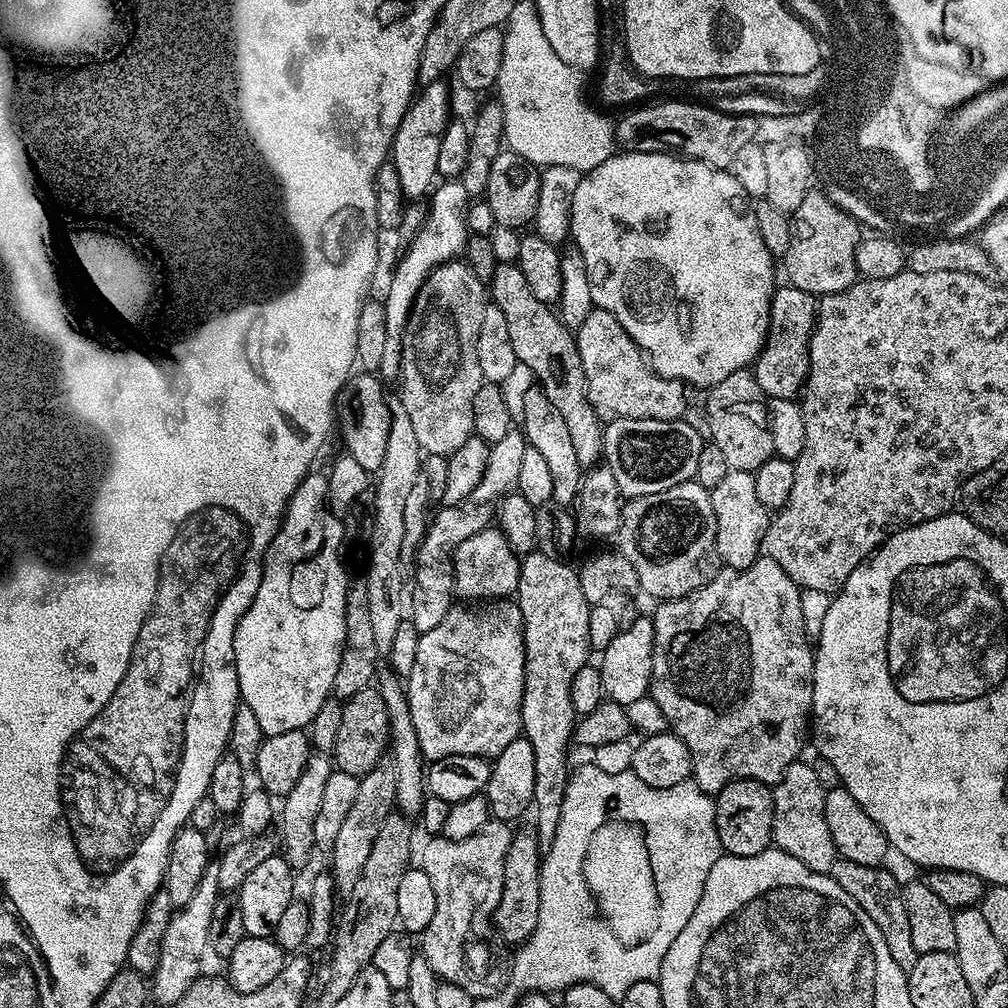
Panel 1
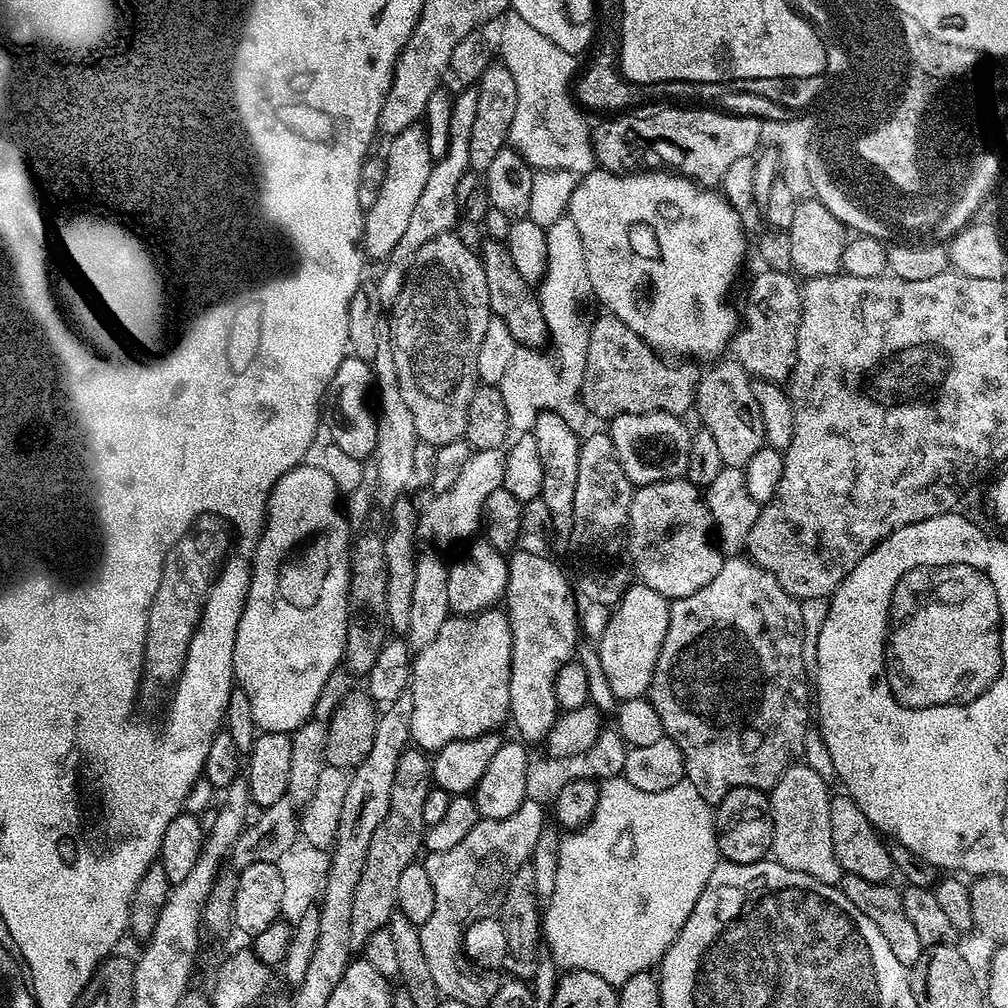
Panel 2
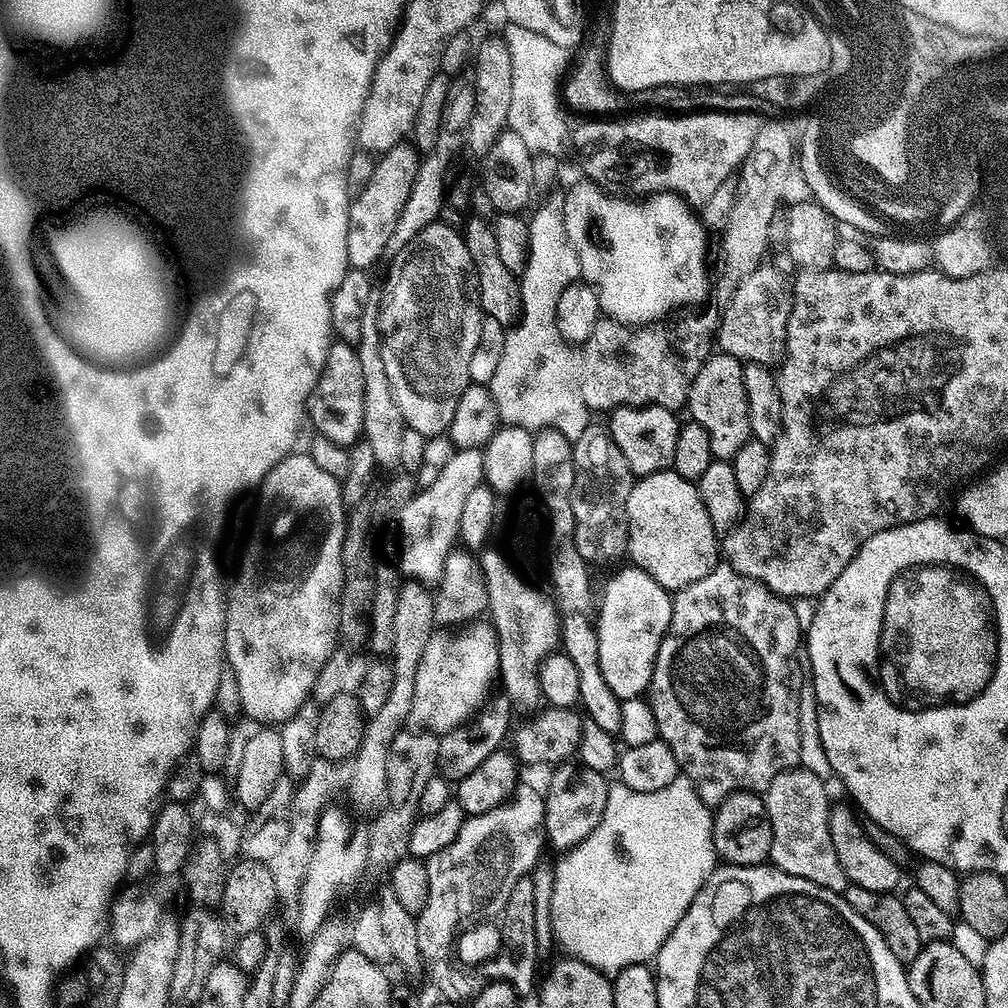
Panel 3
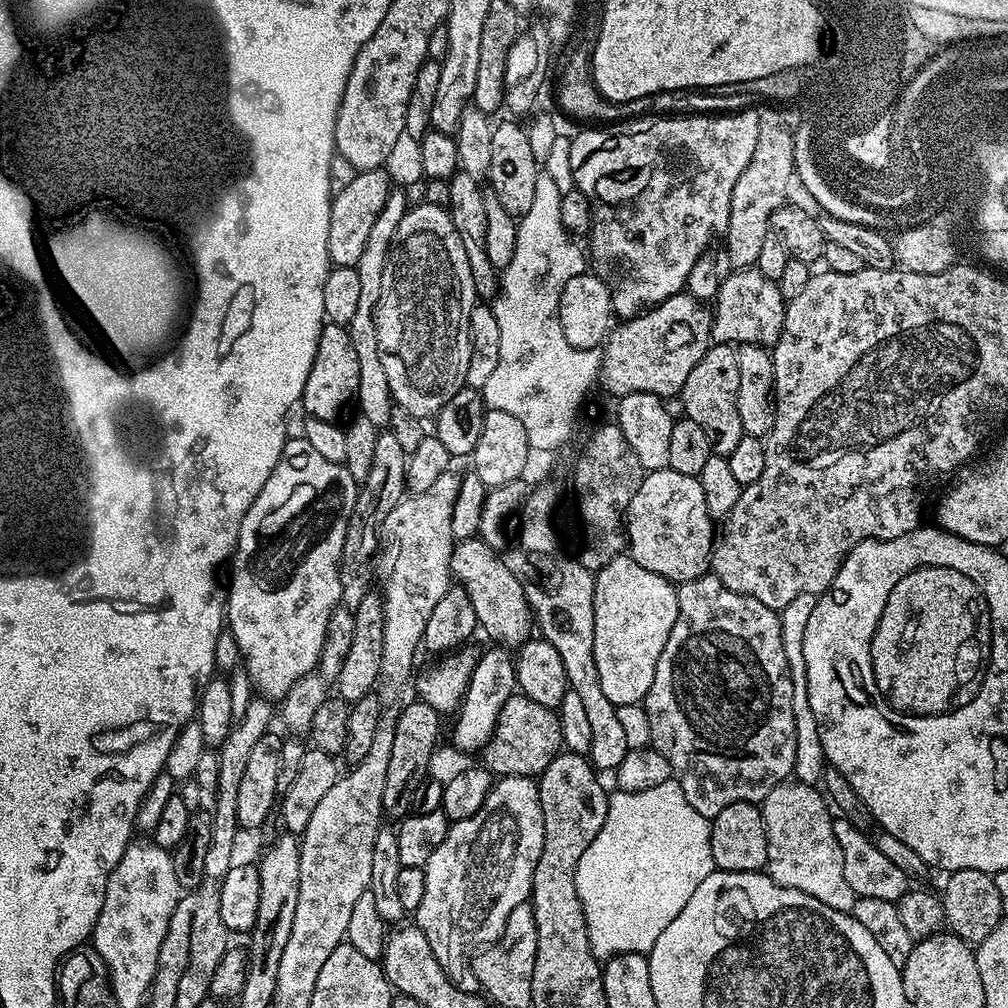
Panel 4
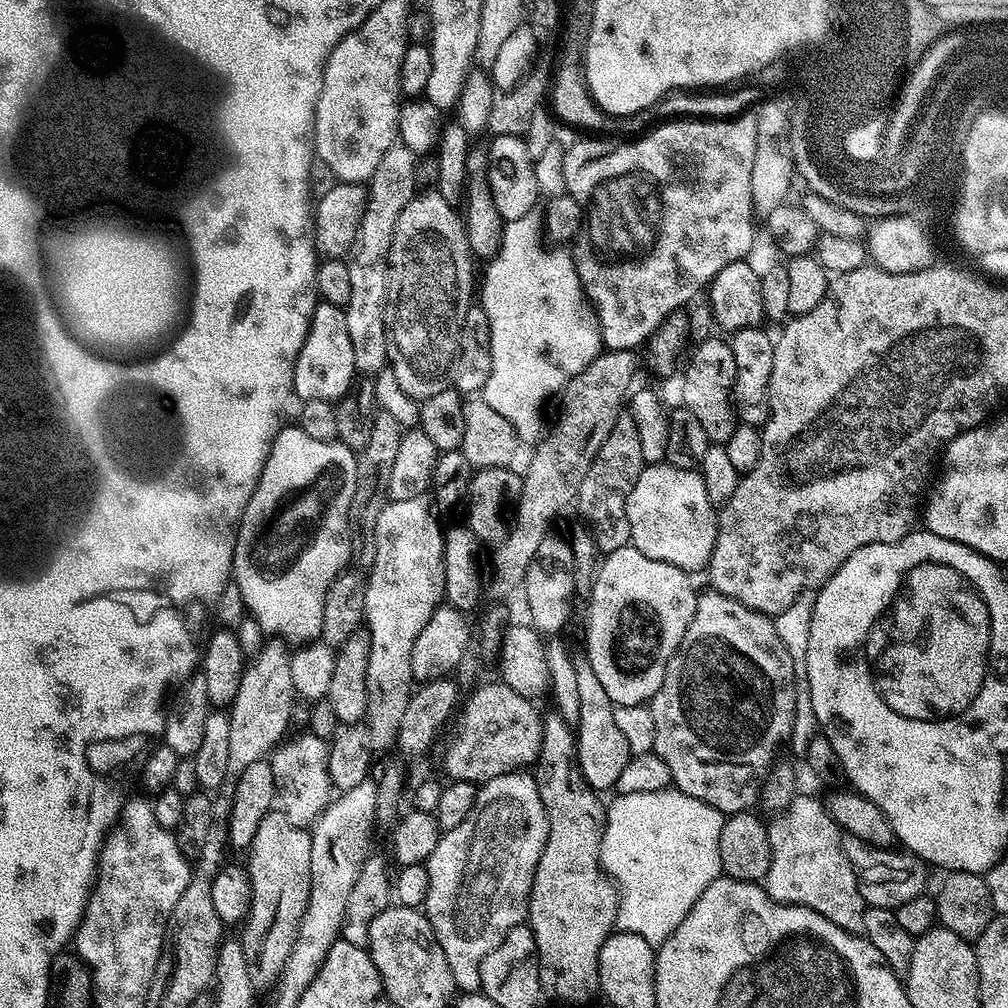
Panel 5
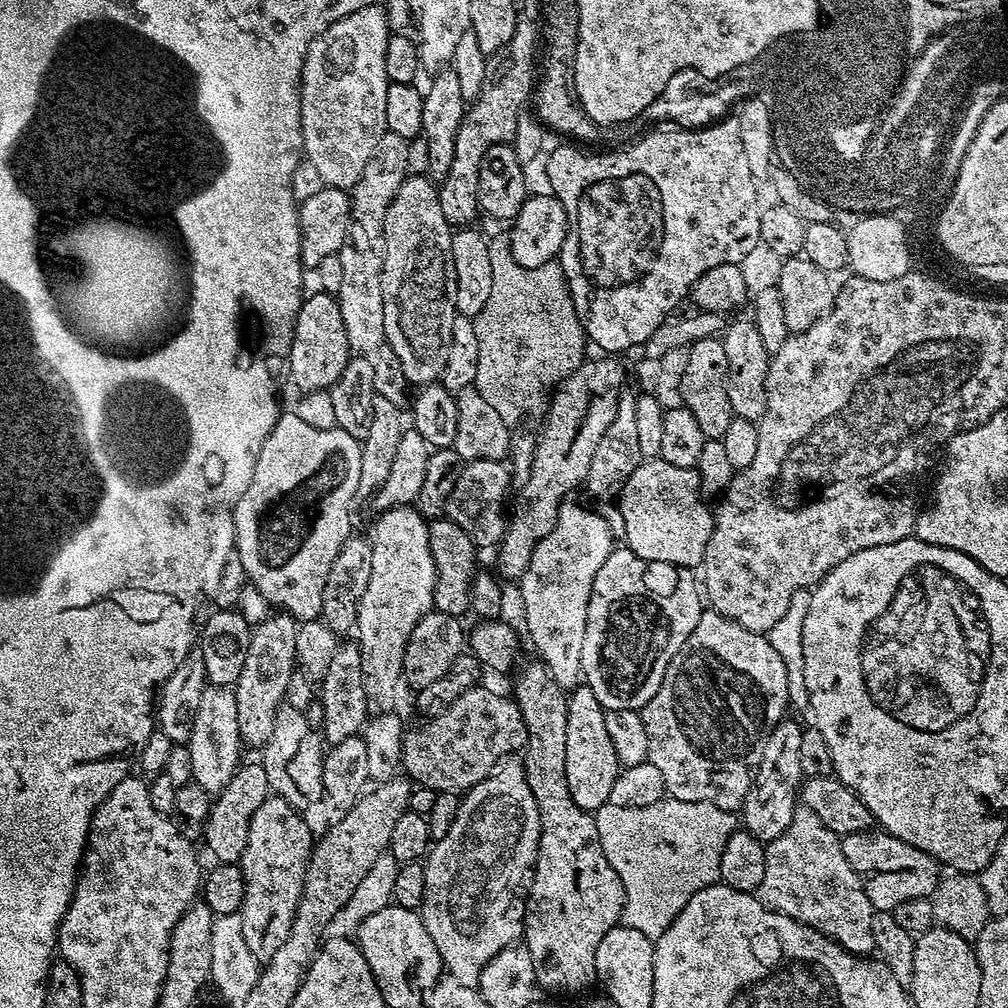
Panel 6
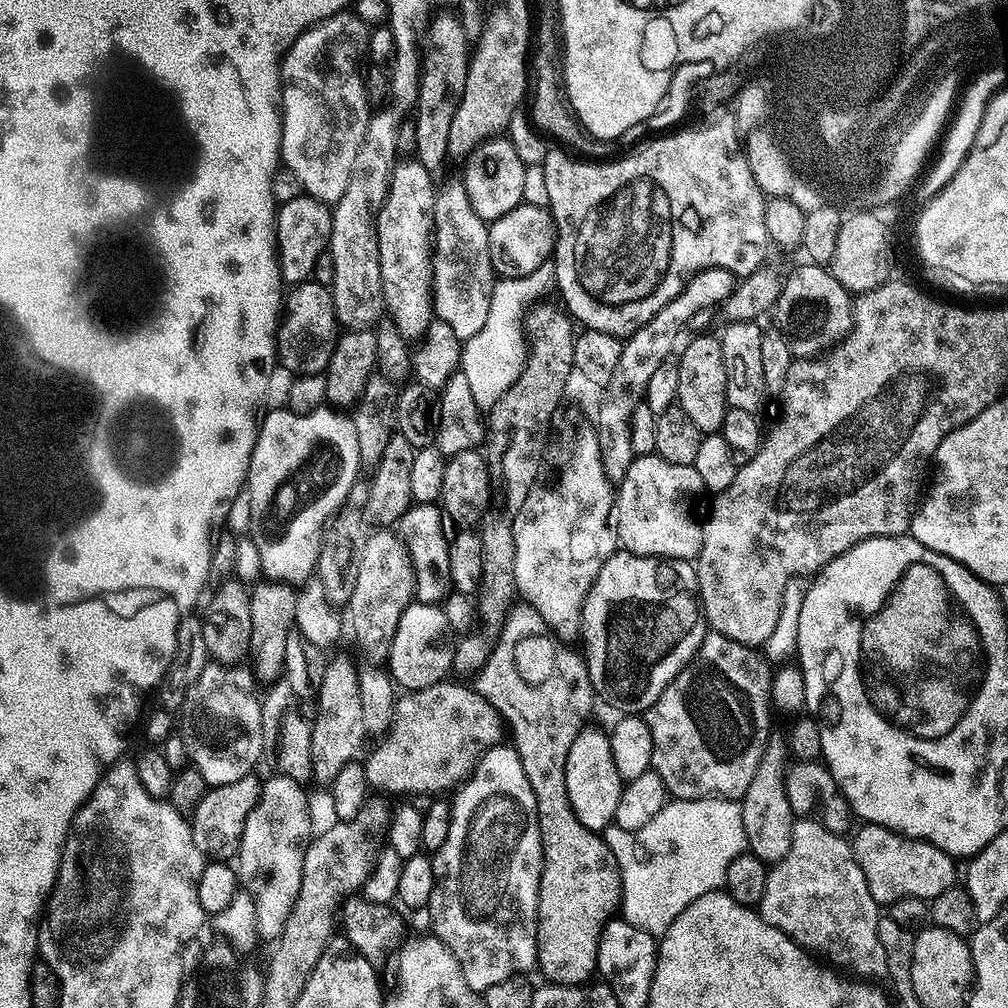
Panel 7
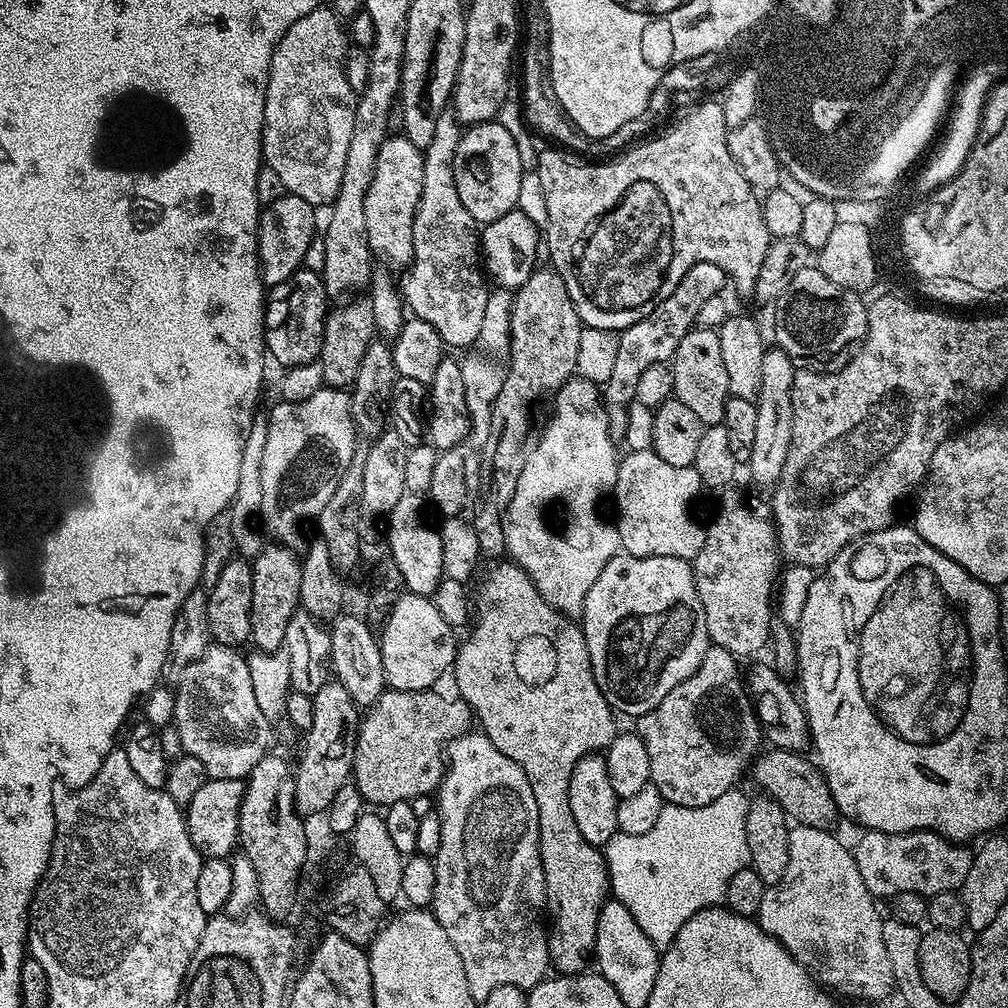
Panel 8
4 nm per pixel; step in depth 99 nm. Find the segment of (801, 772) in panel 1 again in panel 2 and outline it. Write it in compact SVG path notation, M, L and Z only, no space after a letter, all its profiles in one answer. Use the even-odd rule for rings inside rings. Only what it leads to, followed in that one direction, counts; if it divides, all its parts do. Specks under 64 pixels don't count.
M797 762L786 769L782 778L770 789L772 801L772 851L771 855L782 866L810 874L818 882L839 885L840 863L834 858L830 842L830 785L810 766Z

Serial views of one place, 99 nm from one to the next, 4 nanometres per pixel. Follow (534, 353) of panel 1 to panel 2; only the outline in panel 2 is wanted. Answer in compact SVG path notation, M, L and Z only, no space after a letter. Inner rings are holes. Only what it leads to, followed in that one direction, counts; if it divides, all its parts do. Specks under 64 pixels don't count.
M485 239L478 249L480 261L484 264L486 274L486 290L490 298L493 316L502 318L506 326L510 326L510 334L514 334L517 345L525 348L545 347L548 340L550 322L542 314L542 306L537 289L518 275L514 262L510 259L510 250L502 240Z

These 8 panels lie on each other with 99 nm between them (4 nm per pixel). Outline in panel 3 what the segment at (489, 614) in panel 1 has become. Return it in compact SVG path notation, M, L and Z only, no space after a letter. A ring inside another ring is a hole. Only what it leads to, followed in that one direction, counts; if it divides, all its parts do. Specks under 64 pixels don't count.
M473 622L459 630L433 631L426 650L422 650L422 662L418 662L411 719L417 720L421 729L437 734L454 730L475 713L499 674L498 640L491 623Z

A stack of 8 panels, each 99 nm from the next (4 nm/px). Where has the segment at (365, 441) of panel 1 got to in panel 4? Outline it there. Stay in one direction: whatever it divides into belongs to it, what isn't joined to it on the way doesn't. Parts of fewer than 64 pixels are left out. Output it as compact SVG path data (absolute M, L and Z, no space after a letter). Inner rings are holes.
M325 323L324 329L320 332L318 350L314 354L314 366L306 378L306 386L302 397L302 408L308 416L317 416L319 420L339 421L340 415L351 405L356 398L358 390L358 350L354 350L352 333L343 324Z

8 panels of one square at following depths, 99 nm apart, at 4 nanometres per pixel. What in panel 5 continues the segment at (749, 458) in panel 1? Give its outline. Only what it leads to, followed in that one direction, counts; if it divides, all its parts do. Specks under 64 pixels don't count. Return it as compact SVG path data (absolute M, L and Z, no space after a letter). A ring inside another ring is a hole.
M727 339L704 340L692 352L684 368L684 381L680 384L683 407L698 417L706 430L709 445L725 444L737 426L736 410L732 403L734 386L734 350Z

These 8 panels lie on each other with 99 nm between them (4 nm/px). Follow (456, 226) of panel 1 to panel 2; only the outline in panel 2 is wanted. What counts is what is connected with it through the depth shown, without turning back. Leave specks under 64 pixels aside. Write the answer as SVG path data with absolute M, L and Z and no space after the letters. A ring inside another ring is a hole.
M468 86L464 92L456 92L450 110L450 142L444 151L444 157L435 161L430 170L430 178L426 178L426 186L414 205L414 215L410 217L405 232L402 234L398 246L390 253L387 260L383 261L380 280L375 281L376 293L381 305L395 305L396 299L404 285L404 277L408 275L408 267L412 265L412 257L434 238L444 232L455 229L458 217L456 215L456 191L458 182L462 180L465 172L469 171L468 159L470 158L470 130L474 126L474 117L478 111L478 94L475 87Z

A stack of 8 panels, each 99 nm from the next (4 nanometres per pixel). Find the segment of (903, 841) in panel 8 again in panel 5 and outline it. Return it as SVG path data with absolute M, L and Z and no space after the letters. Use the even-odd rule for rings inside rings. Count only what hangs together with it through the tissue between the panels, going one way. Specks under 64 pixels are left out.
M841 835L842 850L854 870L856 879L860 881L860 893L865 905L870 908L896 909L902 902L910 902L910 898L921 895L925 891L924 883L928 876L924 861L914 855L905 854L903 851L875 848L862 838Z

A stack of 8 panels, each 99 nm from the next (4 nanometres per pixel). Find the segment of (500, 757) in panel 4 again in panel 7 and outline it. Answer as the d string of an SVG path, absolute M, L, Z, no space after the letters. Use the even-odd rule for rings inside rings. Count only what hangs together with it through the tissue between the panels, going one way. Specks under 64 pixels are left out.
M441 682L434 686L426 686L422 690L417 692L405 691L395 701L396 709L394 710L394 718L392 719L392 725L388 728L387 732L383 736L379 737L376 749L369 754L368 760L363 761L364 769L366 770L366 778L368 779L369 785L377 793L389 794L388 792L436 792L432 794L444 794L447 788L455 789L457 786L464 783L465 780L471 777L472 772L476 769L476 764L479 762L487 752L492 748L495 748L497 744L501 743L506 736L506 725L500 718L498 710L486 702L486 698L482 698L482 694L477 692L475 687L469 686L468 688L464 684L448 684L449 682Z

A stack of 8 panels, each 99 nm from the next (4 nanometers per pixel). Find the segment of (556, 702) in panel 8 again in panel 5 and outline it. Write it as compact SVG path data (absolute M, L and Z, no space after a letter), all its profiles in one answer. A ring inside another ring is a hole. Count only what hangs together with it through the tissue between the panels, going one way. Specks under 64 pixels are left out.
M552 714L552 717L544 720L542 746L534 765L534 775L548 819L546 846L538 858L526 921L536 943L540 990L547 999L549 996L560 1004L584 1004L600 992L598 950L602 950L602 942L613 931L618 894L609 877L602 873L599 861L606 804L596 797L599 796L597 789L584 781L580 764L576 760L576 737L573 729L559 715Z

